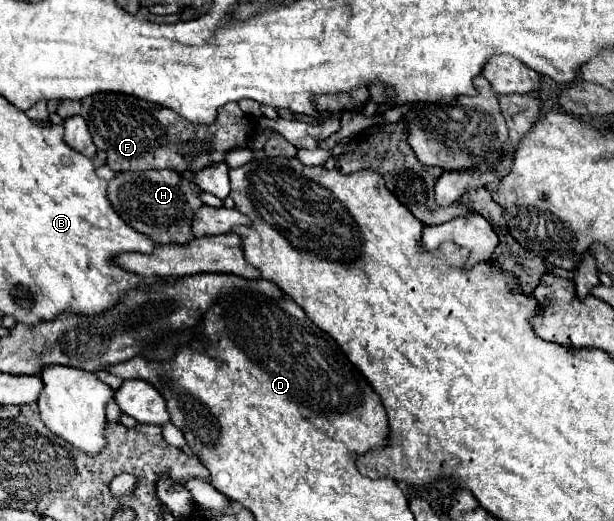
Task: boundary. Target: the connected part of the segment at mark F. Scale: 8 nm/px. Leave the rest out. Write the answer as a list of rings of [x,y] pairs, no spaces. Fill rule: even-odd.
[[[111,92],[93,94],[85,100],[61,100],[57,114],[61,118],[69,118],[73,114],[83,116],[89,132],[93,134],[95,146],[107,152],[107,166],[115,172],[143,172],[163,168],[177,174],[199,172],[209,164],[223,162],[227,150],[247,146],[247,140],[253,136],[251,122],[237,104],[225,104],[225,108],[219,108],[217,120],[209,126],[189,124],[169,108],[151,104],[135,96]]]

